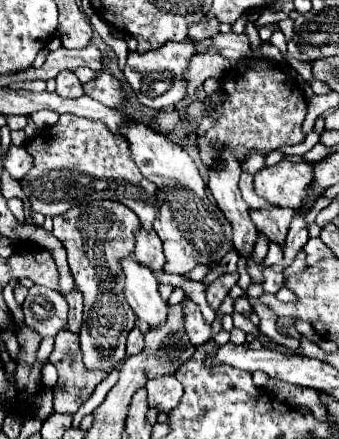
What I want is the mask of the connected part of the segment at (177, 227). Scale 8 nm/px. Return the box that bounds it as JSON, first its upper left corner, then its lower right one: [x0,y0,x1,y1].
[120,112,232,276]

